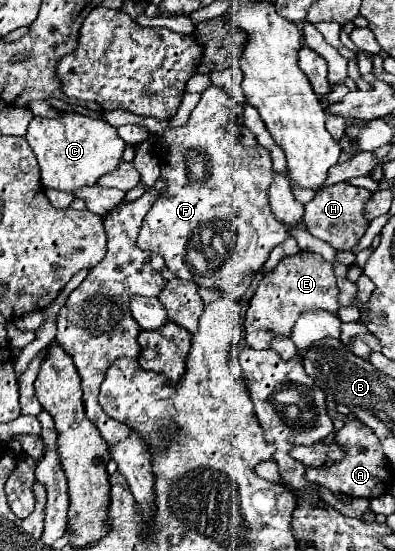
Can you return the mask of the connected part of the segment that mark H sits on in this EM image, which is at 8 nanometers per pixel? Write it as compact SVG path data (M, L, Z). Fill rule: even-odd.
M336 183L332 187L324 187L312 201L305 205L304 222L308 231L318 239L330 243L336 251L350 251L360 241L364 231L368 229L368 221L364 219L364 205L370 201L370 191L360 187L350 187L348 183Z

